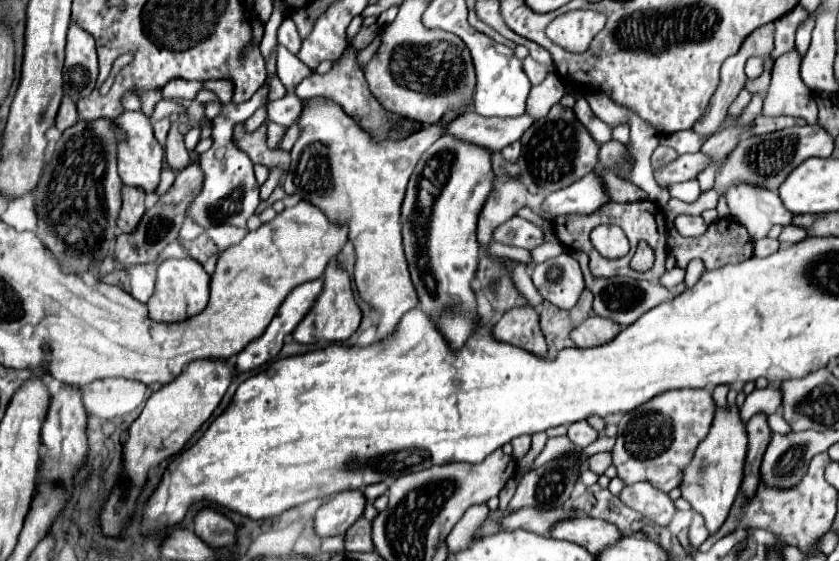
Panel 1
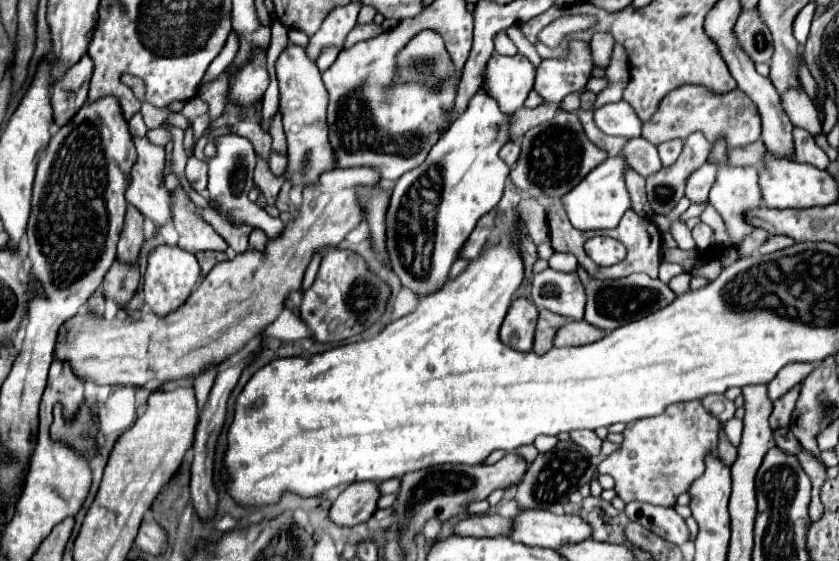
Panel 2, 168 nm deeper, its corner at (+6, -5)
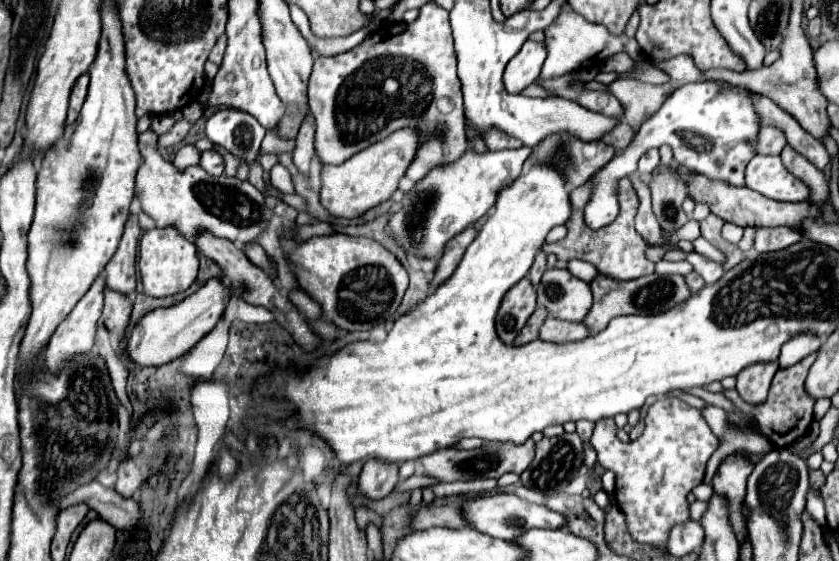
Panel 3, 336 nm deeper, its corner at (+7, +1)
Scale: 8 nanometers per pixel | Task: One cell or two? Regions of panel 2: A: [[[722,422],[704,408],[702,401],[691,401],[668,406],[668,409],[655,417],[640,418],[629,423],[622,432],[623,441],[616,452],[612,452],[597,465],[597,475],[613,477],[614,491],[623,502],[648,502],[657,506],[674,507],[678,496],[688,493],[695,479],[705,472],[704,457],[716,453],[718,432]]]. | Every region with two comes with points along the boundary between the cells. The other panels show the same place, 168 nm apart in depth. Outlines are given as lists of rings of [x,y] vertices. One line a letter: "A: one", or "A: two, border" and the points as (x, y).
A: one

